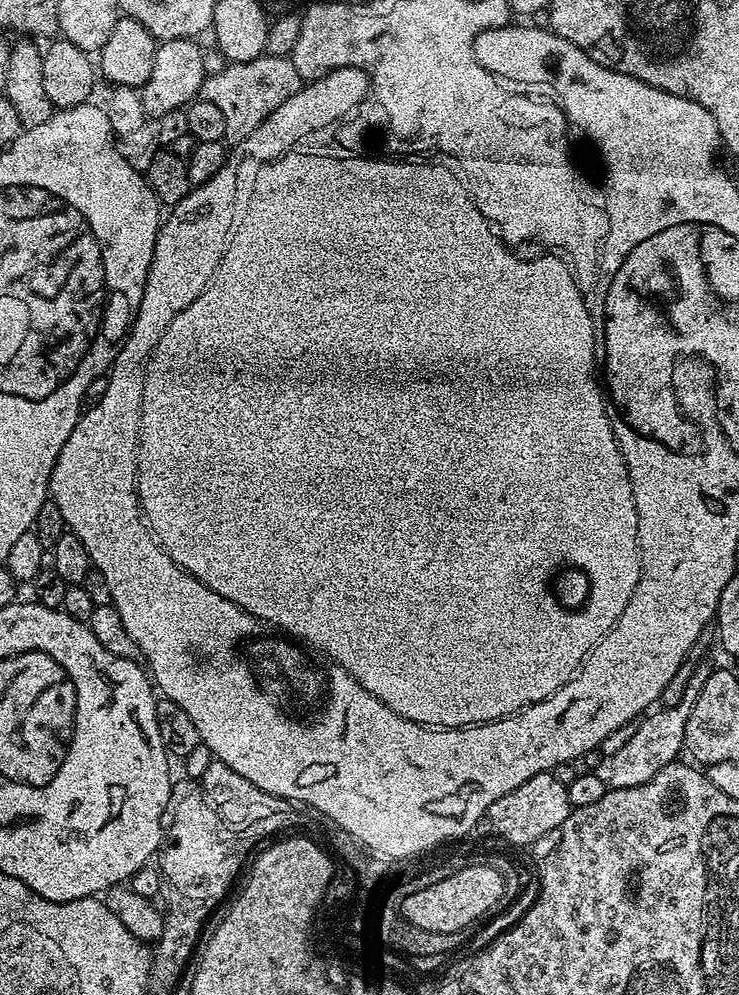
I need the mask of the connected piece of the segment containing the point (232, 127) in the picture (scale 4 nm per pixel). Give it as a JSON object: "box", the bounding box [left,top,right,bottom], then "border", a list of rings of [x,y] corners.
{"box":[199,54,301,142],"border":[[[265,54],[250,62],[228,62],[220,74],[205,75],[199,95],[222,110],[222,118],[226,118],[224,140],[242,142],[268,115],[278,110],[286,98],[298,94],[301,87],[300,75],[289,57]]]}

